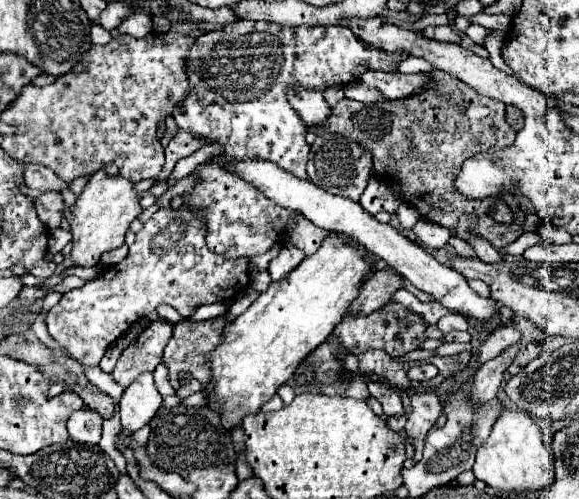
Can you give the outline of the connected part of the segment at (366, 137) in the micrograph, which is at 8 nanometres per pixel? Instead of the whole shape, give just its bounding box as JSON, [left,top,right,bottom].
[323,69,525,249]

